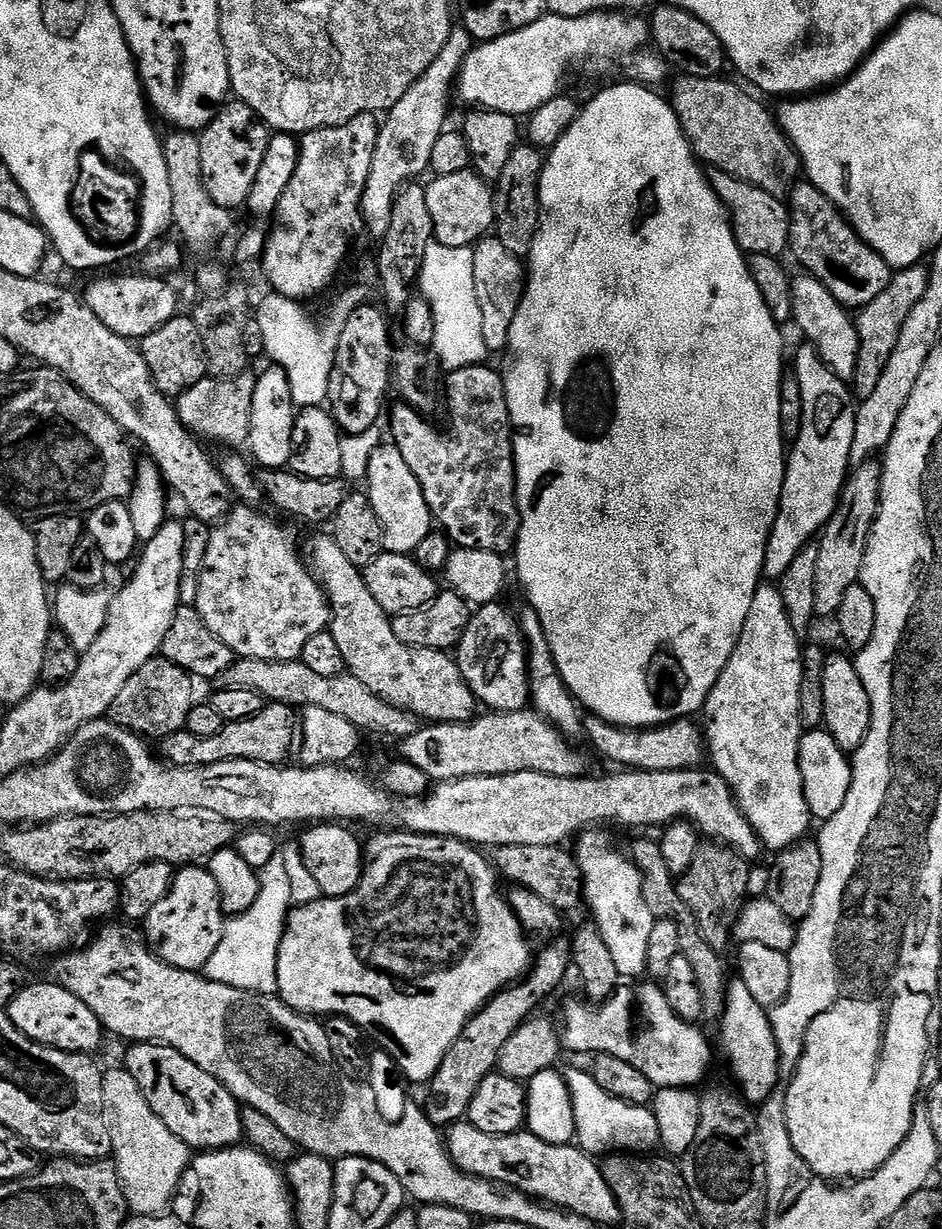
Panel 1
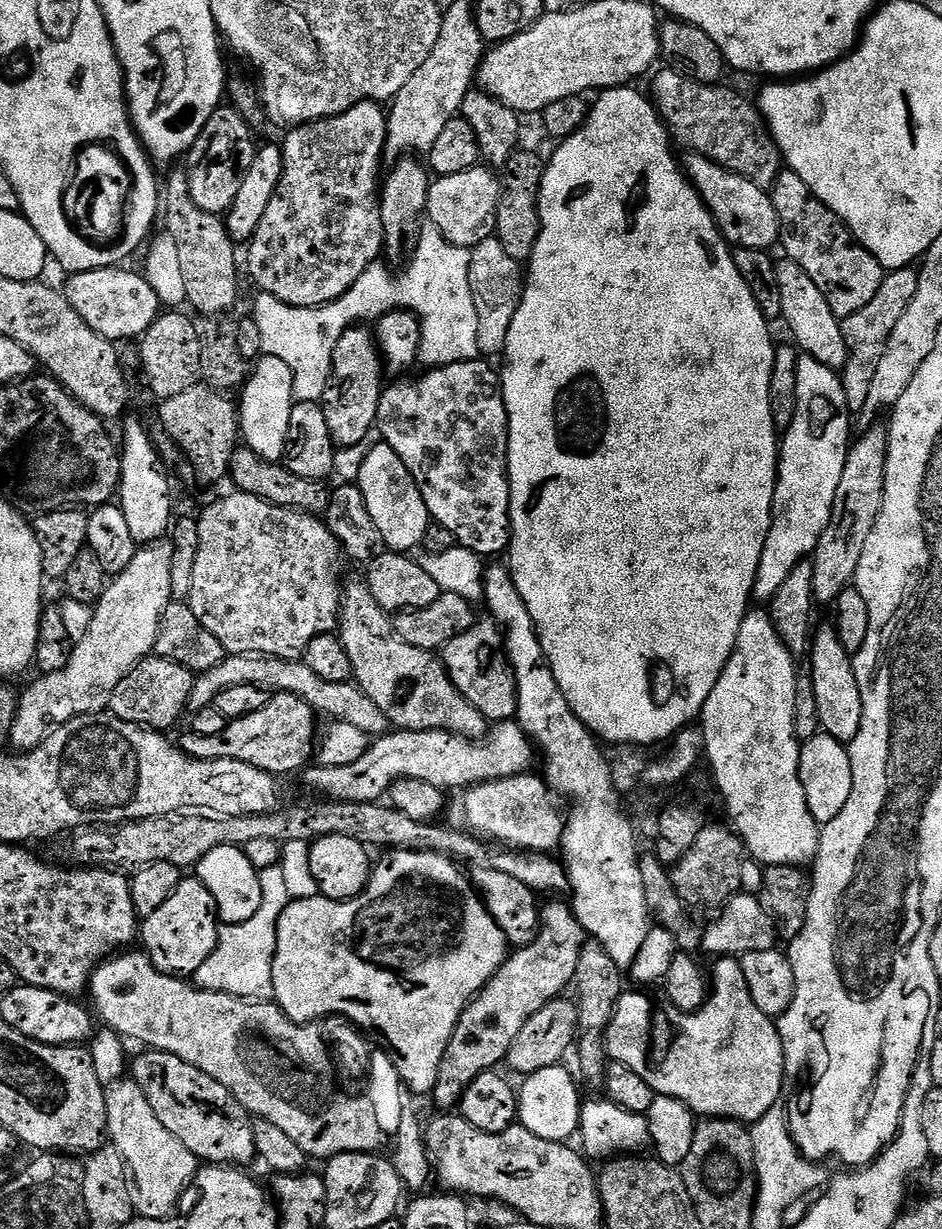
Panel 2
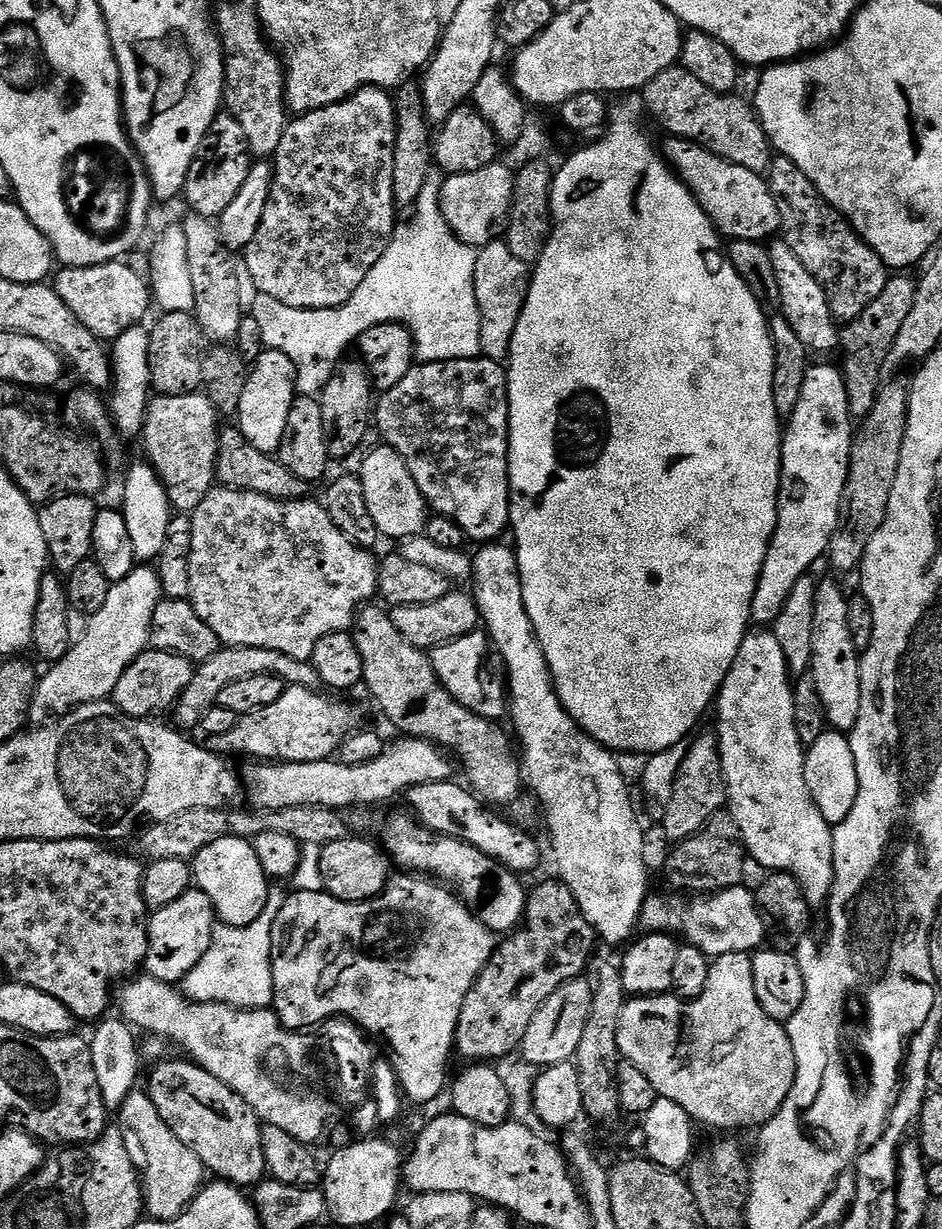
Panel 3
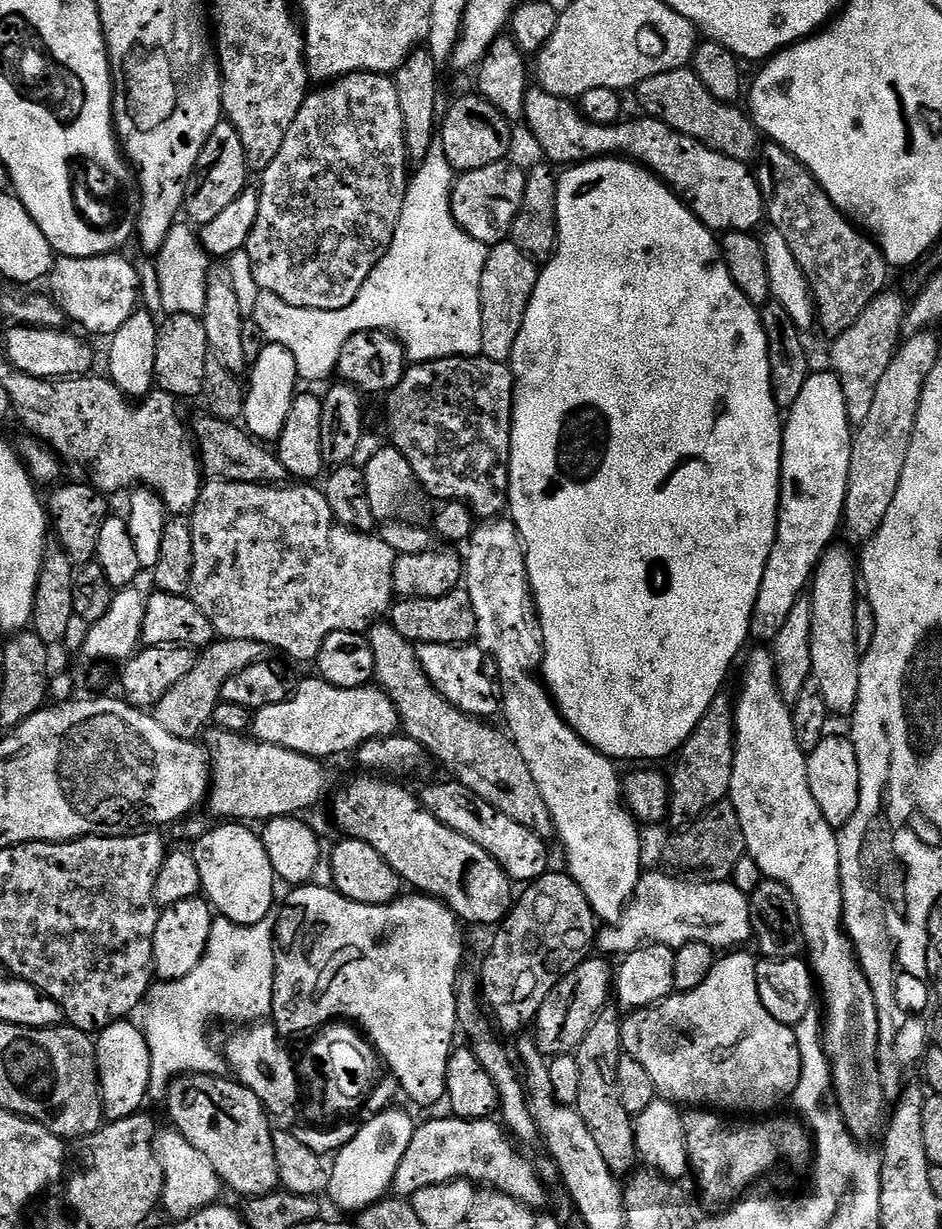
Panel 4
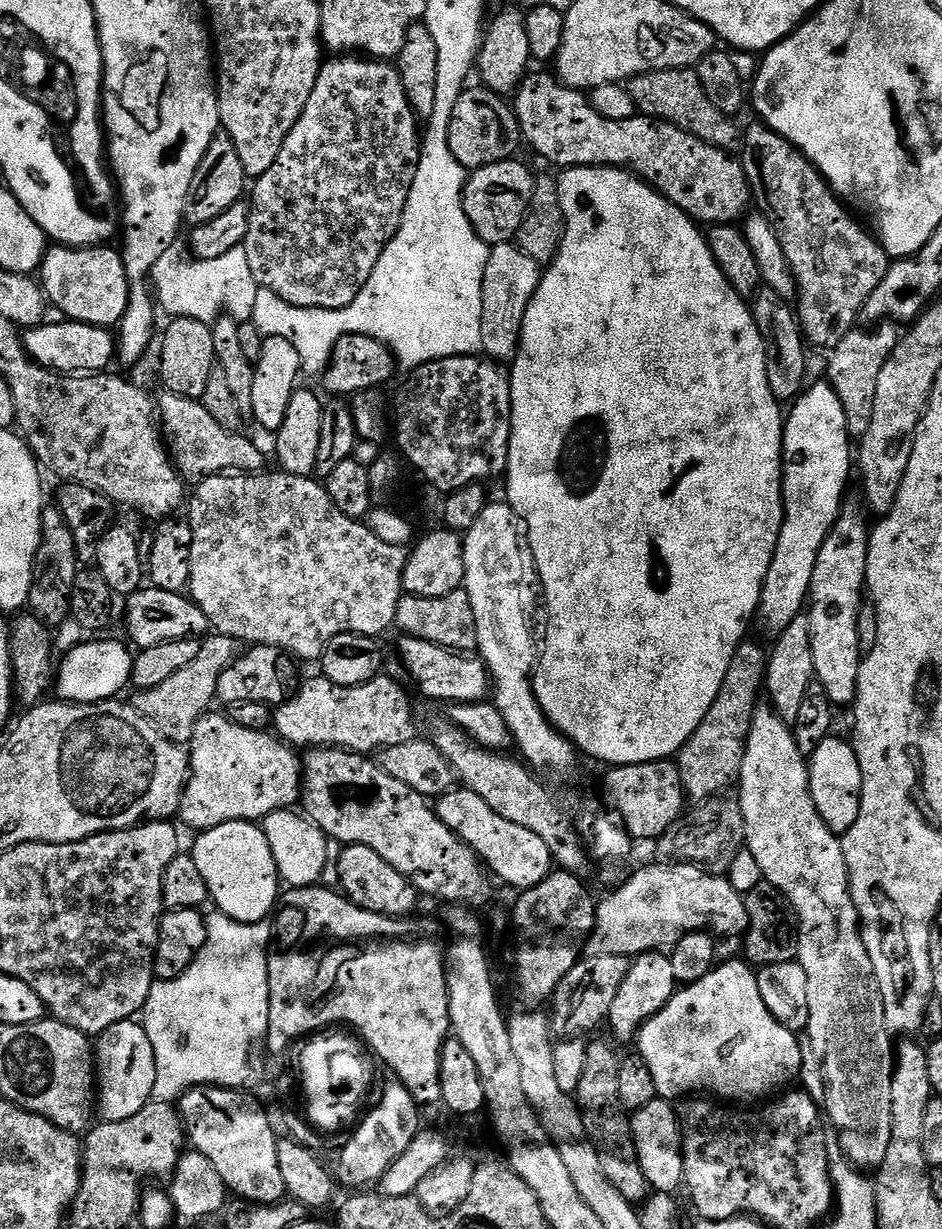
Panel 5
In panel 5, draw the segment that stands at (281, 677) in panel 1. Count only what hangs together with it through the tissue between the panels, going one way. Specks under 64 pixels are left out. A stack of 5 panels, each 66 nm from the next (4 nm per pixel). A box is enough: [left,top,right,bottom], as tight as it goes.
[135,634,241,746]

